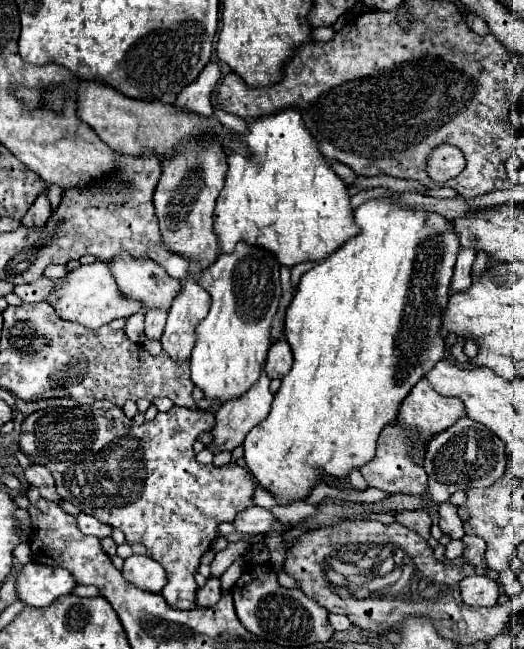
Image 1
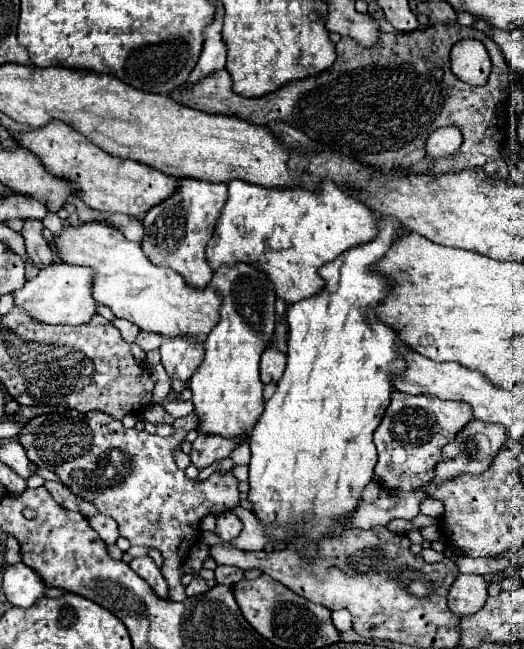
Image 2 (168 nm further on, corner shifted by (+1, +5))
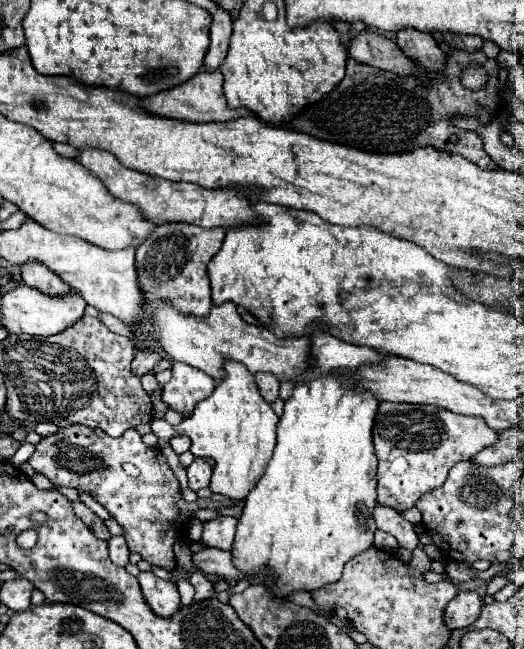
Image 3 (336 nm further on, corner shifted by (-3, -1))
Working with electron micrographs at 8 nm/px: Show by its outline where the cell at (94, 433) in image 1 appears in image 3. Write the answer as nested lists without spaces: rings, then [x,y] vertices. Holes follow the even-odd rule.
[[[73,424],[43,438],[29,458],[29,464],[35,472],[47,476],[55,488],[69,486],[93,496],[125,528],[129,550],[141,554],[141,558],[149,564],[169,572],[175,564],[173,542],[187,534],[191,516],[199,508],[217,510],[231,504],[231,500],[223,496],[185,502],[181,498],[179,482],[167,466],[165,456],[159,448],[147,448],[137,430],[127,430],[119,438],[111,438],[101,432],[101,428]]]

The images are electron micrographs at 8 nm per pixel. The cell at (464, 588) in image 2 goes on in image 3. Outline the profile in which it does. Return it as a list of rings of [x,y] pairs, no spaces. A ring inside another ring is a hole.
[[[459,592],[447,606],[445,606],[445,624],[449,630],[467,628],[471,626],[481,612],[481,598],[477,592]]]

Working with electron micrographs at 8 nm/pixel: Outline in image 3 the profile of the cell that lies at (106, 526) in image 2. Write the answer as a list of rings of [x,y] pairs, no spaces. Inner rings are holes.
[[[113,536],[109,542],[109,554],[111,554],[111,562],[125,568],[129,564],[129,548],[125,544],[123,536]]]

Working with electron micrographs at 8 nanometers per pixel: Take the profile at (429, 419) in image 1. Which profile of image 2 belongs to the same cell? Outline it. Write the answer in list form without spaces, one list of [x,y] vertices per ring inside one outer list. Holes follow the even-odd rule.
[[[393,392],[391,404],[373,434],[379,452],[375,480],[385,488],[401,490],[415,490],[433,480],[433,468],[441,458],[441,446],[451,442],[469,420],[473,420],[473,412],[465,402],[441,400],[427,394],[411,396],[405,392]]]

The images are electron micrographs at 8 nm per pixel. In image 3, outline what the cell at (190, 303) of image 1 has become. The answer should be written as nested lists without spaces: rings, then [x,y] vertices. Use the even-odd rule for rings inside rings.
[[[175,362],[171,370],[173,378],[165,384],[161,398],[171,410],[181,412],[185,418],[189,418],[195,406],[215,390],[215,382],[211,380],[211,376],[189,364]]]

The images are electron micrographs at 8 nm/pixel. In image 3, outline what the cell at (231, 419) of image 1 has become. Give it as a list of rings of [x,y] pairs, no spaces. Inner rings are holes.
[[[195,458],[195,462],[187,468],[187,478],[189,478],[189,488],[197,492],[197,490],[209,486],[211,466],[203,458]]]

